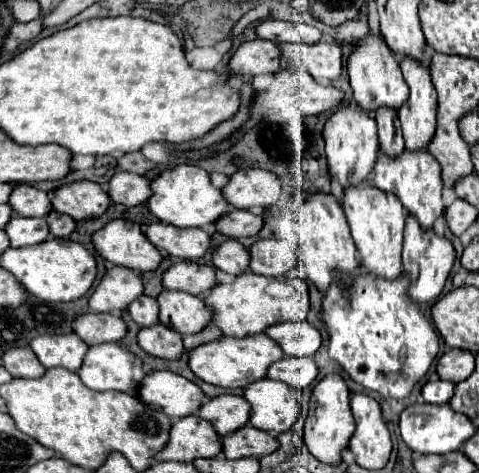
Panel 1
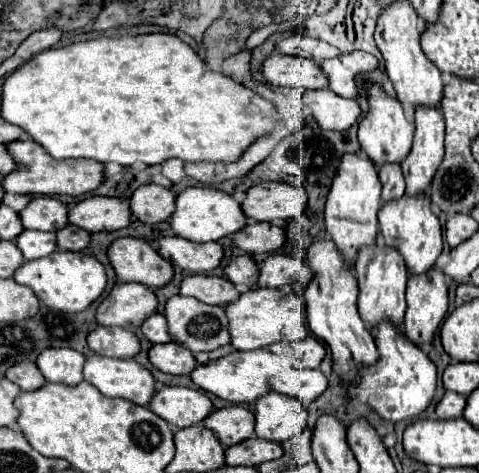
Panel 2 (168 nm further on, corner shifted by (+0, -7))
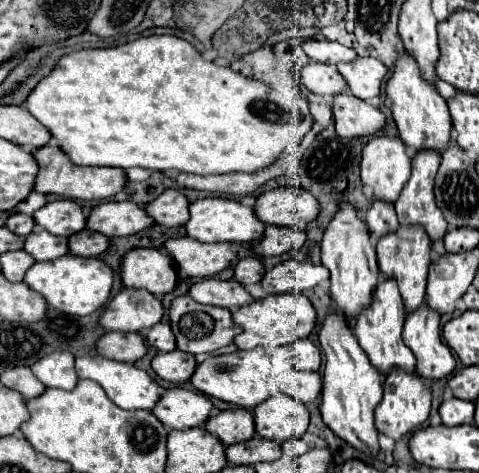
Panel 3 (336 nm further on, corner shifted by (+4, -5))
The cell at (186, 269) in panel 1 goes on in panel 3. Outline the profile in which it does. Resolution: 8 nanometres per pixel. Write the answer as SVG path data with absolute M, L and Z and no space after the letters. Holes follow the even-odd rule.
M208 278L200 280L190 288L190 296L200 304L212 304L228 310L238 310L242 306L248 306L254 302L254 298L246 292L246 288L236 280L218 280Z

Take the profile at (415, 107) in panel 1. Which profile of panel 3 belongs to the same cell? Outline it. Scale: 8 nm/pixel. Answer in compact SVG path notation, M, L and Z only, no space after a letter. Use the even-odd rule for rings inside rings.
M416 154L416 158L412 158L412 176L404 186L404 194L400 194L400 198L396 202L398 222L422 226L432 242L442 240L444 234L448 232L448 224L444 220L444 214L438 210L438 206L434 202L434 192L432 192L438 166L440 166L440 158L436 158L436 154Z

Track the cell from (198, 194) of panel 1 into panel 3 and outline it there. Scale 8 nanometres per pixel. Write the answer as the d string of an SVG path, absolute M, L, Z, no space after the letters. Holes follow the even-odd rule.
M202 198L190 204L190 220L186 222L186 232L200 242L254 242L262 238L266 224L260 222L250 206L244 206L230 198Z

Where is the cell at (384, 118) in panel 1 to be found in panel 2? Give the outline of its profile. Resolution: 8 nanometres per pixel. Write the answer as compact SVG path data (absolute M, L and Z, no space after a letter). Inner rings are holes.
M386 162L378 168L380 172L380 180L382 180L382 202L398 198L404 194L406 184L404 184L404 176L402 176L402 168L400 164L392 164Z

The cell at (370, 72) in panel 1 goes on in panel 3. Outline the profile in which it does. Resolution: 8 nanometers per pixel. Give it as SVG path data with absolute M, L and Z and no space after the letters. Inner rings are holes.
M392 136L372 138L362 152L362 186L372 188L372 198L396 204L410 178L410 156Z

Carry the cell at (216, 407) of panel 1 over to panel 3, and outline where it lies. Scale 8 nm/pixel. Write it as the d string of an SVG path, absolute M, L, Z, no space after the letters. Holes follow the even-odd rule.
M246 408L222 410L220 414L208 418L204 426L210 434L216 434L224 446L246 442L254 436L254 416Z

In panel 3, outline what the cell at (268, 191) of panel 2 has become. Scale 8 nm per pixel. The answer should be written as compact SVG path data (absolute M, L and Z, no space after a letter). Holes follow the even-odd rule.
M284 186L260 194L254 210L264 224L302 228L318 218L320 204L308 190Z

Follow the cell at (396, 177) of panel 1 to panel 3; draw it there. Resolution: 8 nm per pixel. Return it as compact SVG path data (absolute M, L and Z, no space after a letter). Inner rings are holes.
M400 226L396 234L390 234L388 238L380 238L380 242L376 244L380 272L386 278L396 280L406 312L414 312L424 304L426 274L428 274L428 266L430 266L430 250L432 250L432 242L424 232L420 232L420 226Z

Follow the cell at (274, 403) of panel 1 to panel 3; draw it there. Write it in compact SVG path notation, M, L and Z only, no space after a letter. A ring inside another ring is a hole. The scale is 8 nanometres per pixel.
M278 394L254 408L254 422L258 436L282 444L286 440L302 438L308 430L308 410L302 402Z

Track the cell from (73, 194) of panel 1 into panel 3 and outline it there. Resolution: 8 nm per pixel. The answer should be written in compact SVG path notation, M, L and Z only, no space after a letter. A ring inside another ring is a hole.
M104 202L88 216L88 228L108 238L134 236L154 224L146 208L134 202Z

